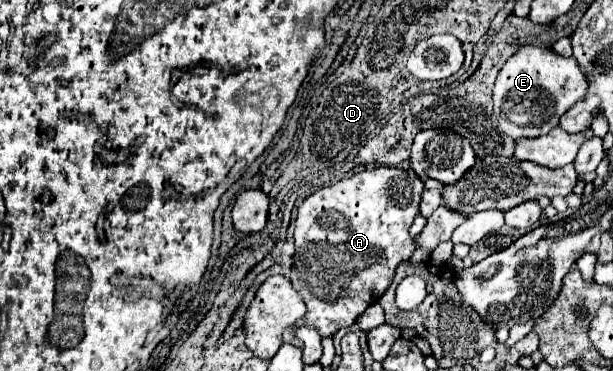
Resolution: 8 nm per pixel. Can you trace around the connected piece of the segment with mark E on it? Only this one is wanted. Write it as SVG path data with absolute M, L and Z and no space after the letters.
M524 47L508 59L494 85L494 111L500 131L512 139L540 137L554 129L578 99L584 97L586 79L572 57L560 57L552 49Z

